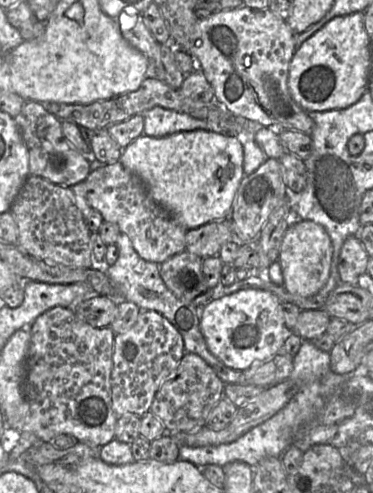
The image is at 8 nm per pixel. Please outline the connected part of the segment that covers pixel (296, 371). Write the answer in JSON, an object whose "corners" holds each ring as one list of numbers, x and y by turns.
{"corners":[[310,340,302,341,293,364,288,379,296,383,297,391,281,410,231,443,204,447,180,446,179,459,189,461,199,468,209,464,223,467,235,461,254,467,263,458,281,457,285,449,293,444,296,433,317,415,327,396,349,376,334,373,330,367,330,352,317,348]]}

